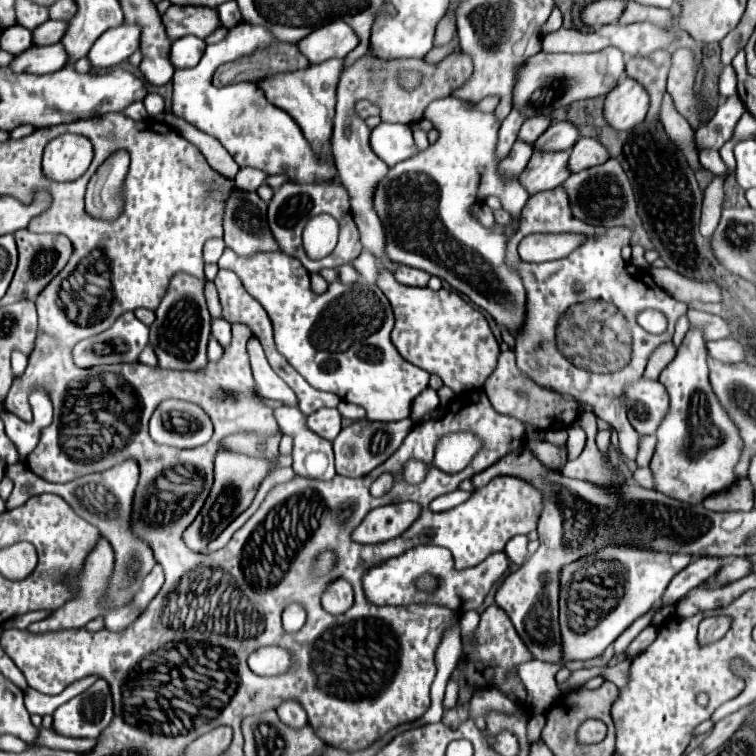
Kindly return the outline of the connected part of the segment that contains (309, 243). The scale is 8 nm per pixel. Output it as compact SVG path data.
M314 216L306 224L306 232L302 234L304 250L308 258L318 260L328 256L338 240L338 222L333 217Z

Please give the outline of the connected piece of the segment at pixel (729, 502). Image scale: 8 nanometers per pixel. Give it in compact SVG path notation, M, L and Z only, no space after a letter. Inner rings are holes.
M742 478L738 480L738 484L732 484L728 490L708 496L702 504L714 512L732 512L732 510L748 512L752 510L752 504L754 504L752 484L748 478Z

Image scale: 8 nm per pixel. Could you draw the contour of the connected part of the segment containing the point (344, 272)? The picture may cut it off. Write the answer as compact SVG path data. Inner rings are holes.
M352 264L340 266L340 268L338 268L338 272L340 272L340 282L354 284L354 282L358 282L358 280L360 280L360 276L358 276L358 272L356 272L356 268L354 268Z

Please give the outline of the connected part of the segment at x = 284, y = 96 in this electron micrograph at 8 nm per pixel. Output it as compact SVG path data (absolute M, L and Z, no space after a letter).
M334 58L322 64L312 64L304 72L286 72L258 82L266 98L274 106L286 110L298 122L316 156L328 164L334 164L330 134L332 134L332 120L334 120L334 106L336 106L336 84L342 68L344 68L344 60Z

